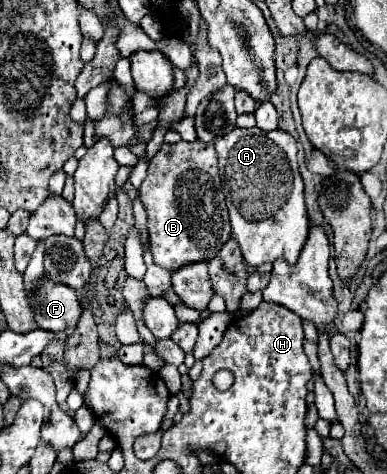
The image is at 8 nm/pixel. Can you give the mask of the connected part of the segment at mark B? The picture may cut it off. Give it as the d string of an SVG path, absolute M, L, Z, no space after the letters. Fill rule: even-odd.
M164 142L150 158L148 176L140 186L140 200L148 214L150 252L158 266L176 270L184 264L210 260L230 236L226 198L218 178L216 150L212 144Z

